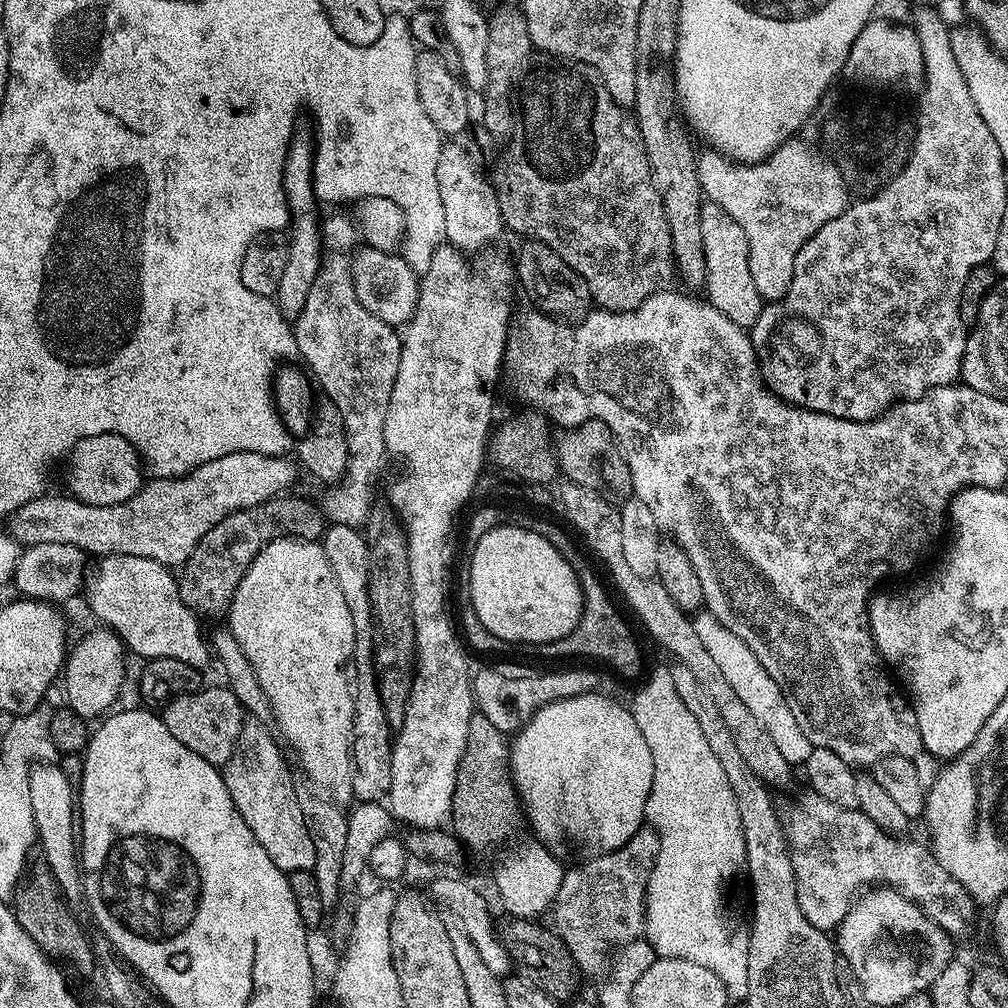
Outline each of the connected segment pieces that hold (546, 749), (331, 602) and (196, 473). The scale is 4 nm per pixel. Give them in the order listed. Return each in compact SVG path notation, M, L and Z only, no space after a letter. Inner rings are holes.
M603 691L587 692L581 696L571 696L565 700L555 700L546 706L542 706L532 715L530 722L524 725L519 732L515 733L510 744L510 755L512 757L512 780L516 783L516 790L522 801L522 812L532 823L536 831L535 839L556 854L563 854L569 848L572 852L581 852L581 857L591 858L593 856L605 856L608 852L618 850L645 823L644 811L646 802L650 798L650 790L654 782L654 758L650 758L650 746L646 746L646 738L642 738L642 730L638 730L638 722L634 722L631 711L624 708L616 700L603 696Z
M283 536L268 543L261 552L257 552L252 564L246 570L238 590L234 594L232 604L226 613L227 627L231 628L234 638L238 638L238 646L250 658L250 666L254 666L254 674L258 674L258 682L262 682L262 690L266 690L266 698L272 707L272 720L280 723L279 735L288 739L290 747L296 751L296 756L300 759L300 764L304 767L304 772L309 781L317 789L323 790L331 799L337 802L352 800L354 793L352 790L352 777L354 769L352 766L352 719L354 718L354 695L353 685L350 683L350 676L344 673L344 667L349 667L356 651L356 631L354 630L354 620L350 614L350 606L346 606L346 598L342 598L342 586L338 586L338 578L334 578L334 570L330 570L330 562L326 562L323 543L315 540L298 540L295 536Z
M253 452L226 454L198 466L187 476L149 479L129 500L114 506L90 506L70 494L36 496L12 513L6 527L22 546L66 542L76 544L86 554L96 552L97 557L133 556L182 566L194 546L222 518L287 493L296 480L297 465L290 461L288 456Z

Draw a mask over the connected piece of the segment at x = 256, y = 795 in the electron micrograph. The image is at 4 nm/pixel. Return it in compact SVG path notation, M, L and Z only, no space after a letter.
M249 719L236 743L236 749L227 764L223 765L222 775L242 822L250 826L254 838L258 838L262 850L270 854L270 862L285 872L310 870L316 861L314 842L310 842L310 830L298 810L297 781L292 780L292 772L276 745L277 737L268 733L267 723Z

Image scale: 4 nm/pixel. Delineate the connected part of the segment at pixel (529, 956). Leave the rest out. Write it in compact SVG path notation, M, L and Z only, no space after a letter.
M508 918L505 920L504 925L502 923L499 925L498 931L500 940L504 943L504 949L508 951L509 961L513 965L521 964L528 971L527 979L553 1000L563 1002L570 999L571 1001L577 995L575 994L576 980L578 981L576 963L555 931L548 926L543 928L535 919Z

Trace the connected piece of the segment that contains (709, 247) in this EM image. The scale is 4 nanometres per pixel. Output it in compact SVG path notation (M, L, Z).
M711 202L701 203L700 221L702 222L702 246L706 250L706 275L703 287L708 288L706 299L709 304L713 304L730 322L734 322L740 328L751 329L753 322L758 318L762 307L762 301L758 290L754 286L754 278L750 274L750 246L746 242L746 233L742 231L742 226L722 210L722 206Z

